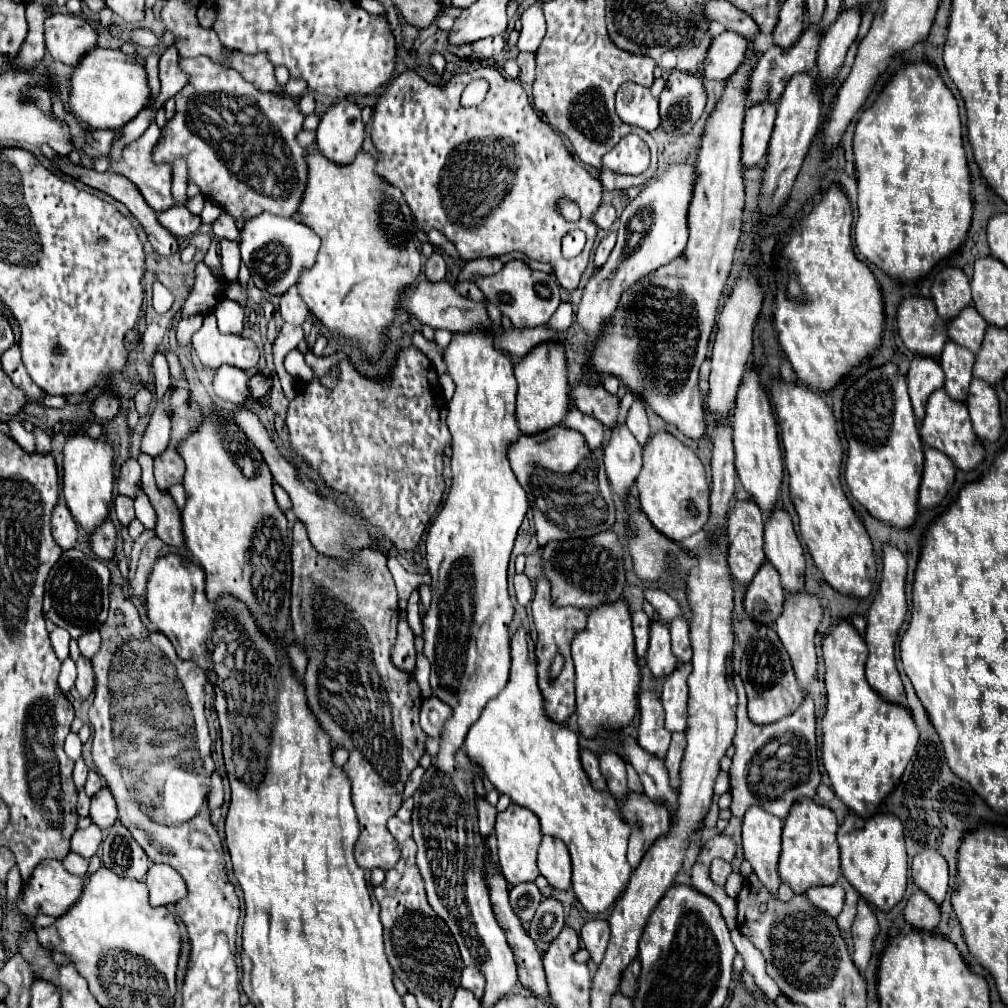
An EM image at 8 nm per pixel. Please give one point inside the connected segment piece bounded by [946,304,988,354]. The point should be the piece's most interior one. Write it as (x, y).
(967, 329)

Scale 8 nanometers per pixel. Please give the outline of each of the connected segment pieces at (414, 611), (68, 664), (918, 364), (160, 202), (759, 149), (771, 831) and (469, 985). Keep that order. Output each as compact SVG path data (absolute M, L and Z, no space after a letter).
M414 590L407 604L407 620L416 637L421 637L423 633L421 615L419 612L420 596L419 591Z
M66 658L62 662L62 670L60 670L60 676L58 676L60 690L68 692L74 686L74 680L76 680L76 664L70 658Z
M916 354L906 378L908 378L908 392L910 392L914 414L916 414L916 418L922 420L928 396L934 390L944 386L942 368L938 366L938 360L930 358L930 356L918 356Z
M152 120L146 132L124 148L124 160L118 164L112 162L110 166L114 172L132 180L136 188L142 192L144 200L154 210L166 210L174 206L170 194L170 168L166 164L154 164L150 160L152 146L158 142L158 138L160 138L160 128Z
M758 102L746 110L744 136L742 136L742 164L744 168L756 166L768 152L770 134L774 128L776 104Z
M752 806L742 824L742 848L744 858L752 864L756 876L766 886L766 890L776 896L780 878L776 872L780 856L780 836L782 820L768 814L760 806Z
M464 968L462 970L462 988L470 990L480 1000L484 993L485 979L482 974L478 974L476 968Z

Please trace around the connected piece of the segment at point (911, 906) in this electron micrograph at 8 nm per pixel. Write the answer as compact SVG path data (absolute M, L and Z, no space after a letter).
M916 890L904 908L906 922L918 930L936 930L940 916L940 906L934 906L934 902L930 902L922 890Z

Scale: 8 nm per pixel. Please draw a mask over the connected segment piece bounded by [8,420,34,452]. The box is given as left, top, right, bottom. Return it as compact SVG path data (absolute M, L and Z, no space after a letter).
M8 420L8 426L10 426L12 438L14 438L24 450L34 452L34 436L32 436L32 432L26 432L18 420Z

